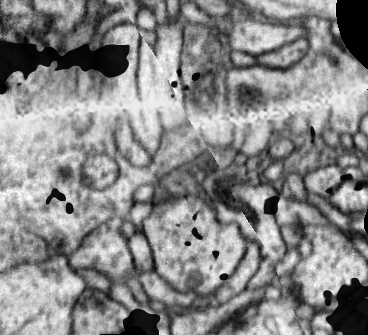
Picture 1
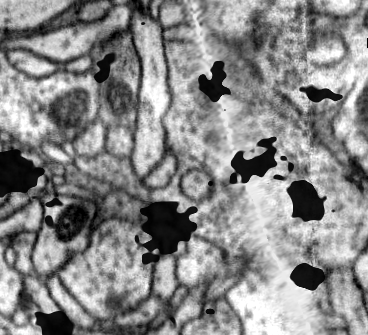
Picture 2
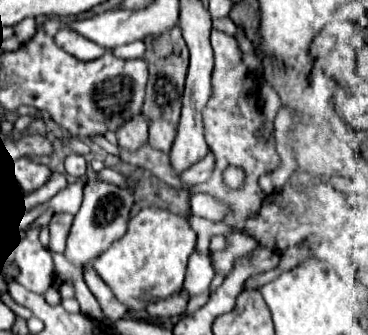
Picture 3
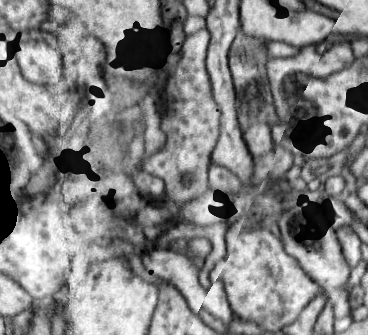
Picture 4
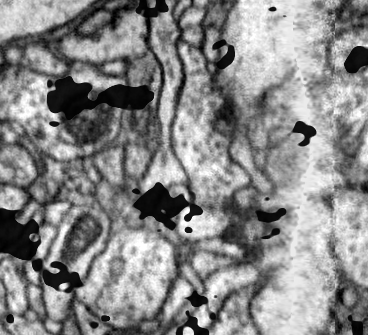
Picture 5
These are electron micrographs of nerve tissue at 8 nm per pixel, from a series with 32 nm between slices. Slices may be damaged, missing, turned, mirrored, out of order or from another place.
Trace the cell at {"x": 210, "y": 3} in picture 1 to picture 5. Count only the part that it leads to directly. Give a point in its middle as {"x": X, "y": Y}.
{"x": 94, "y": 23}

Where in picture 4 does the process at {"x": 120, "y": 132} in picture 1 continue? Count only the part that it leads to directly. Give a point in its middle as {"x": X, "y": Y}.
{"x": 222, "y": 180}

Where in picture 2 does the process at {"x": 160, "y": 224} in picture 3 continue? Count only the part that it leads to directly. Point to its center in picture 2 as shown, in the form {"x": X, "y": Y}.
{"x": 114, "y": 275}

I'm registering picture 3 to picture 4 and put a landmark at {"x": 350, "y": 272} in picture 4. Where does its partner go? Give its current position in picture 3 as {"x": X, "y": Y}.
{"x": 61, "y": 254}

